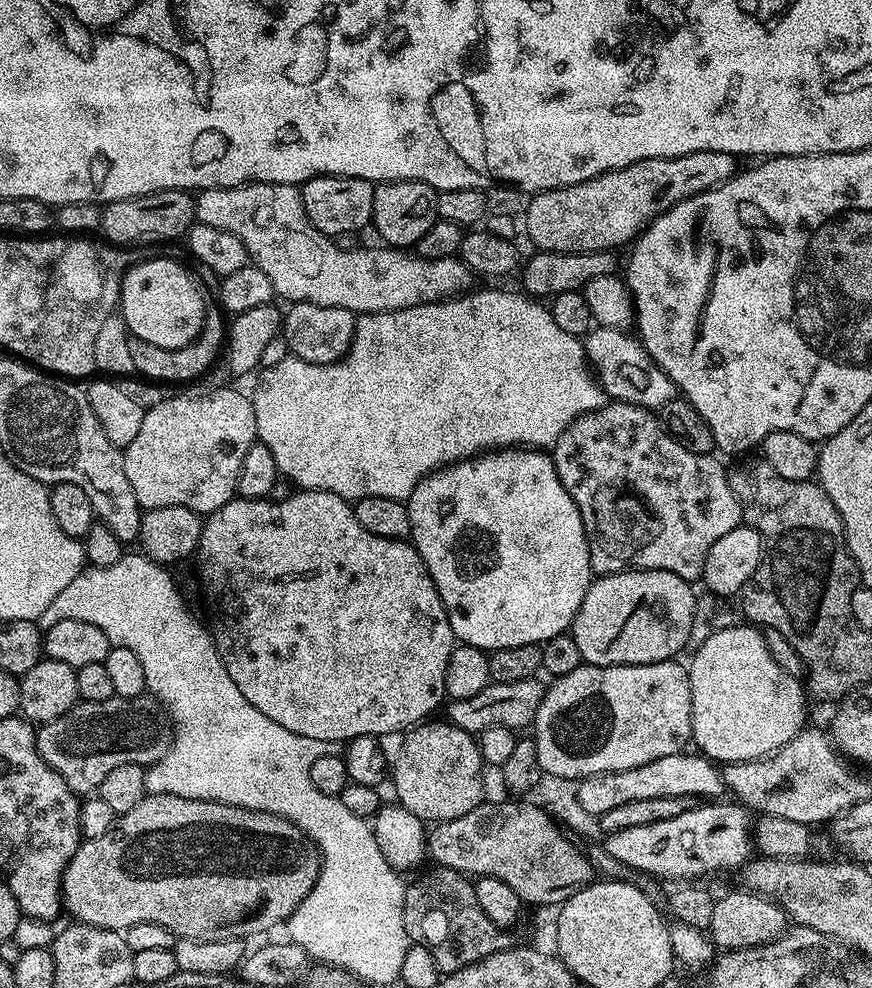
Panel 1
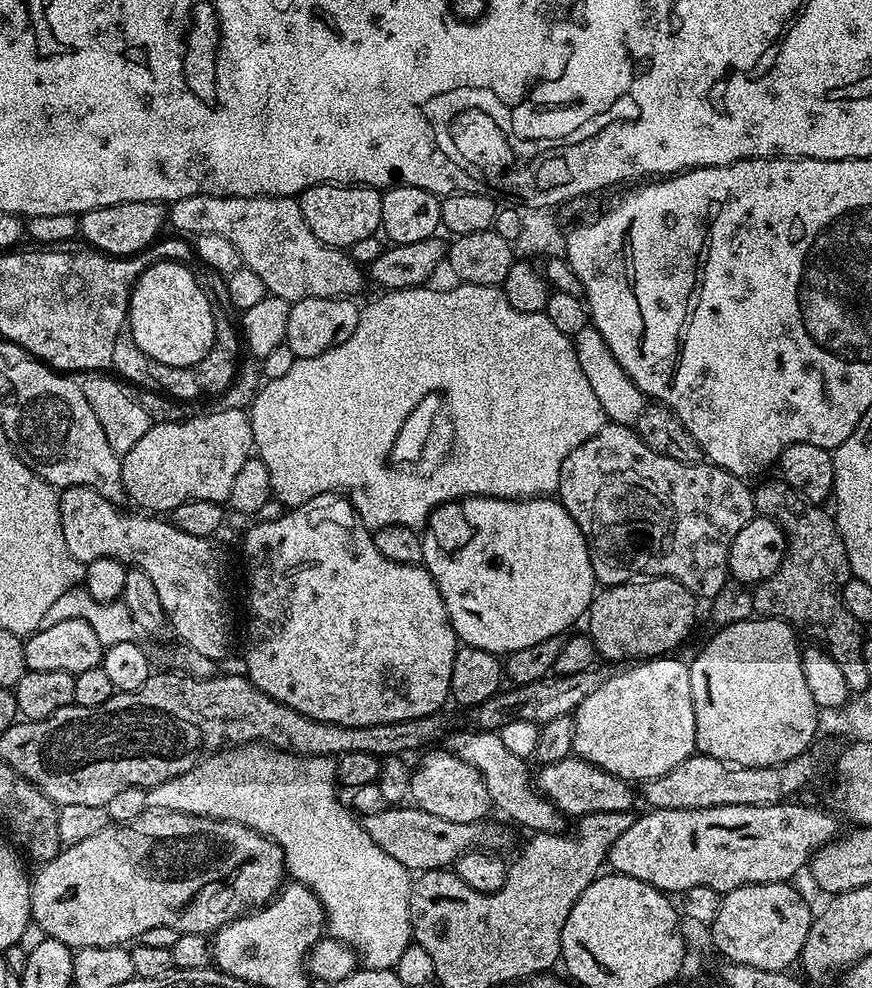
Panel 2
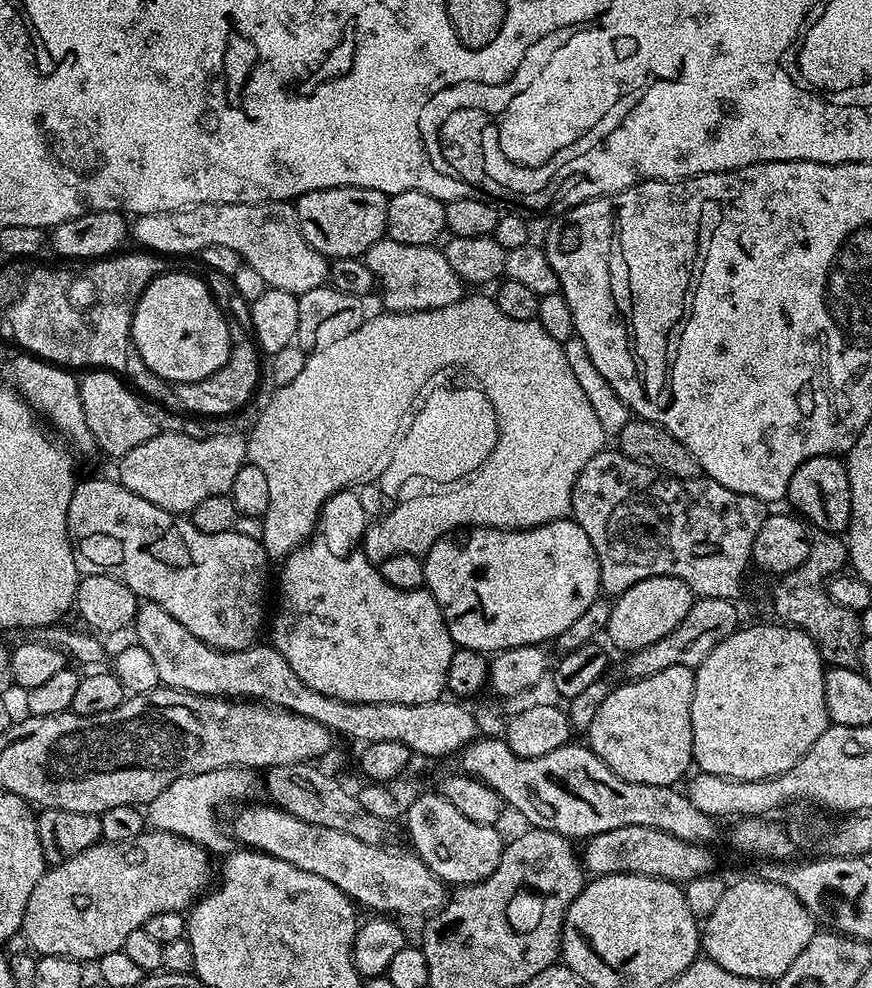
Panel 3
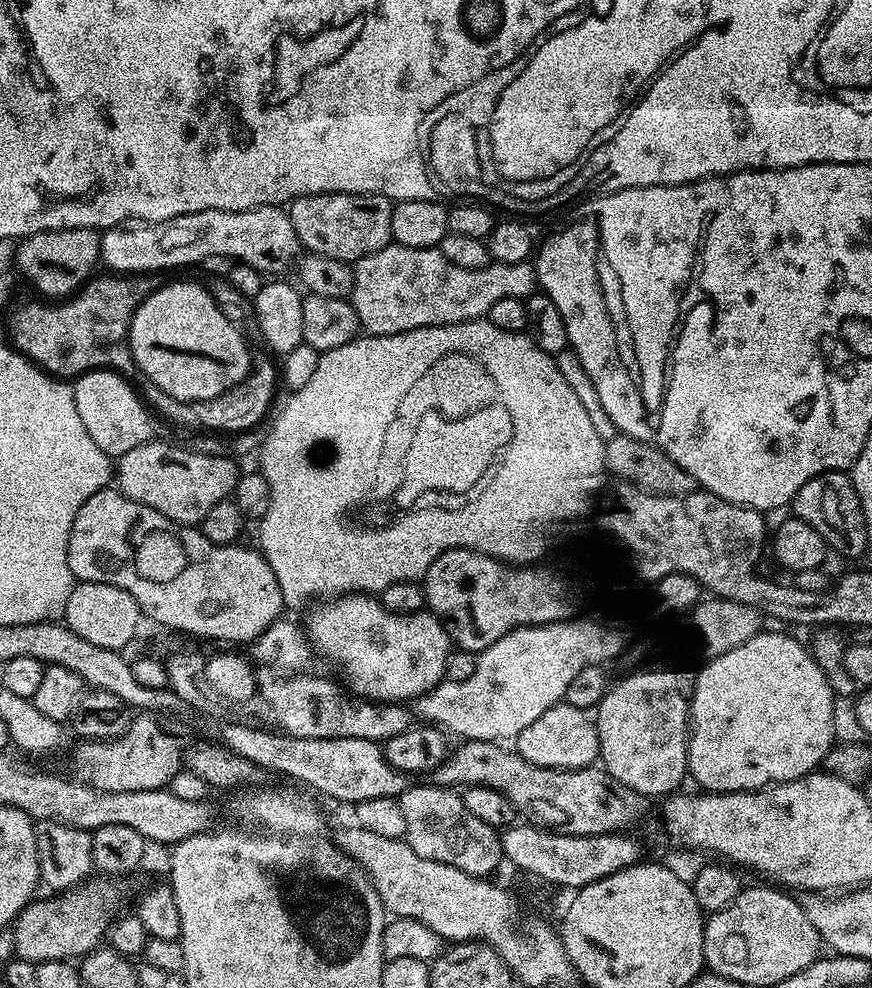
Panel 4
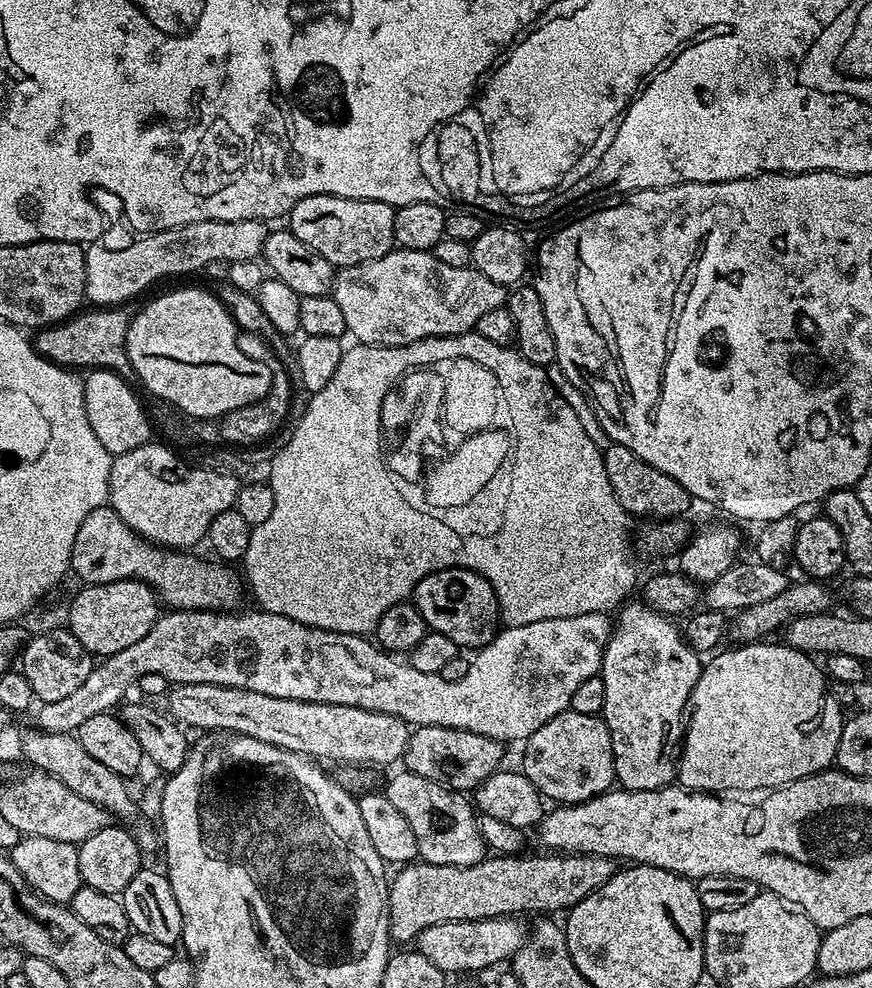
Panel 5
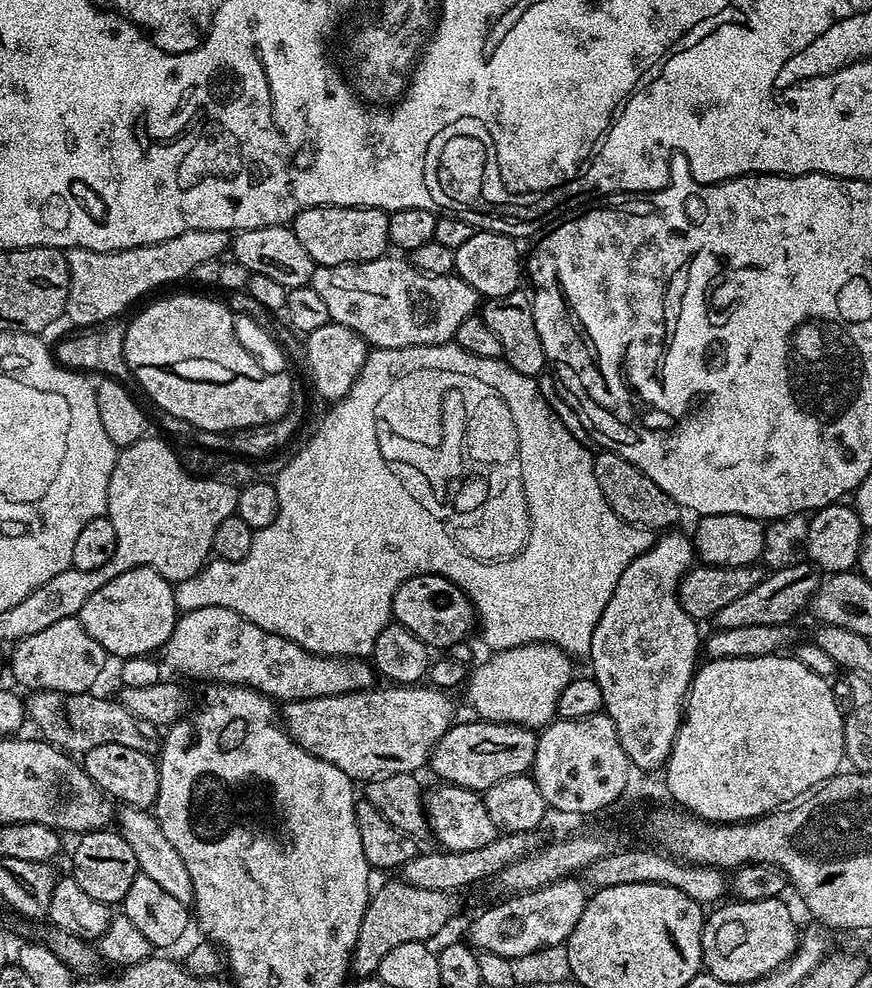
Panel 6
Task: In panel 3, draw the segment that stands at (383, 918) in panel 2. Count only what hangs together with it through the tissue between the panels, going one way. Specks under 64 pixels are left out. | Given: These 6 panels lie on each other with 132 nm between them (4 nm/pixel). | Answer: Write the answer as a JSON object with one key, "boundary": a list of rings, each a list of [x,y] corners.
{"boundary":[[[239,766],[234,768],[219,768],[210,770],[206,774],[174,778],[158,798],[154,798],[146,805],[146,824],[149,829],[158,832],[169,832],[195,844],[212,846],[220,836],[220,824],[216,821],[216,811],[232,804],[235,800],[244,802],[252,792],[251,771]]]}

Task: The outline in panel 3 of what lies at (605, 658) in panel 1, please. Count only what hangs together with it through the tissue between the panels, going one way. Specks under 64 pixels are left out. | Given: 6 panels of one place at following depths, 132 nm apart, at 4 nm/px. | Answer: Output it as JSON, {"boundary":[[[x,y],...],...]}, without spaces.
{"boundary":[[[673,576],[646,578],[612,600],[606,636],[609,636],[624,654],[638,650],[642,646],[650,646],[650,642],[666,638],[666,634],[670,634],[670,630],[674,630],[678,622],[686,618],[686,614],[690,614],[693,599],[690,586],[686,586],[686,582],[678,578]]]}

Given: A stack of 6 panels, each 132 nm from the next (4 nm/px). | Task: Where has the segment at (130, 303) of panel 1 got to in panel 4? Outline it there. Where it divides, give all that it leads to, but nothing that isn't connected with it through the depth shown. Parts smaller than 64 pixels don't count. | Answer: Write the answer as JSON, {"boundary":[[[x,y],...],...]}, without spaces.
{"boundary":[[[165,283],[154,294],[150,294],[150,298],[146,298],[146,302],[142,302],[142,306],[134,314],[132,319],[132,328],[128,331],[128,344],[132,347],[132,363],[137,369],[144,371],[144,380],[149,384],[158,386],[162,390],[166,390],[166,394],[170,394],[174,398],[178,398],[184,404],[195,404],[198,400],[209,400],[210,398],[218,398],[218,394],[222,394],[226,390],[230,390],[234,386],[238,386],[249,372],[252,371],[253,353],[248,352],[248,344],[244,341],[244,336],[238,329],[232,325],[232,320],[216,305],[216,300],[203,288],[200,284],[168,284]]]}

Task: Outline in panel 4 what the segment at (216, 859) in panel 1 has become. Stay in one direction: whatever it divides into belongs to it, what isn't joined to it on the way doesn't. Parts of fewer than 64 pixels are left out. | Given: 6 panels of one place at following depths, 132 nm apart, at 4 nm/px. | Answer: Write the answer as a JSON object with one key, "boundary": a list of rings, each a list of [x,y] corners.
{"boundary":[[[89,878],[75,888],[49,895],[52,896],[49,900],[33,899],[11,925],[14,956],[38,965],[51,960],[83,958],[96,951],[105,943],[117,915],[116,888],[112,884],[115,883],[108,878]]]}

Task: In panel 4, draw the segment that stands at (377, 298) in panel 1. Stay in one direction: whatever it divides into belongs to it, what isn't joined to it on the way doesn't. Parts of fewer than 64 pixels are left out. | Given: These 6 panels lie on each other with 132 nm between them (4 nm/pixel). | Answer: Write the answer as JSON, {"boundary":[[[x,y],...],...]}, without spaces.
{"boundary":[[[271,204],[241,212],[202,210],[163,220],[161,224],[140,222],[135,226],[117,226],[107,229],[100,238],[100,264],[116,274],[156,274],[161,271],[159,268],[184,268],[187,264],[200,266],[206,258],[214,258],[214,254],[222,254],[230,257],[233,262],[257,268],[262,274],[284,274],[287,268],[289,271],[293,267],[301,248],[302,245],[296,237],[296,231],[287,211],[283,207]]]}

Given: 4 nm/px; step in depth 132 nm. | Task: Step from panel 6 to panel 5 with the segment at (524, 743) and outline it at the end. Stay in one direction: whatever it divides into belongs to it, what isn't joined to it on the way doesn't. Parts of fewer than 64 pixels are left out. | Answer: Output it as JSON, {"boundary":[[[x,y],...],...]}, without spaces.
{"boundary":[[[446,726],[416,728],[409,735],[408,745],[402,757],[405,769],[422,778],[444,784],[454,792],[471,793],[490,774],[501,767],[505,745],[494,738],[474,734],[470,730],[454,730]]]}

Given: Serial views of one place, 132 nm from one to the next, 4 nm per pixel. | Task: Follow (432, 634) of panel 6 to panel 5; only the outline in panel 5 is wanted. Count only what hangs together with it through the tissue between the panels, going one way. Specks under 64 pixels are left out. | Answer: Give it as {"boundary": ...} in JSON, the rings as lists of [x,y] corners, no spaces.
{"boundary":[[[447,568],[438,570],[434,574],[426,574],[426,578],[422,578],[422,582],[418,582],[418,586],[412,591],[411,599],[422,614],[422,618],[428,623],[429,629],[433,632],[441,632],[443,636],[450,638],[450,642],[454,642],[457,649],[479,650],[496,636],[500,607],[490,582],[486,582],[486,578],[482,578],[477,572],[471,572],[465,568]]]}

